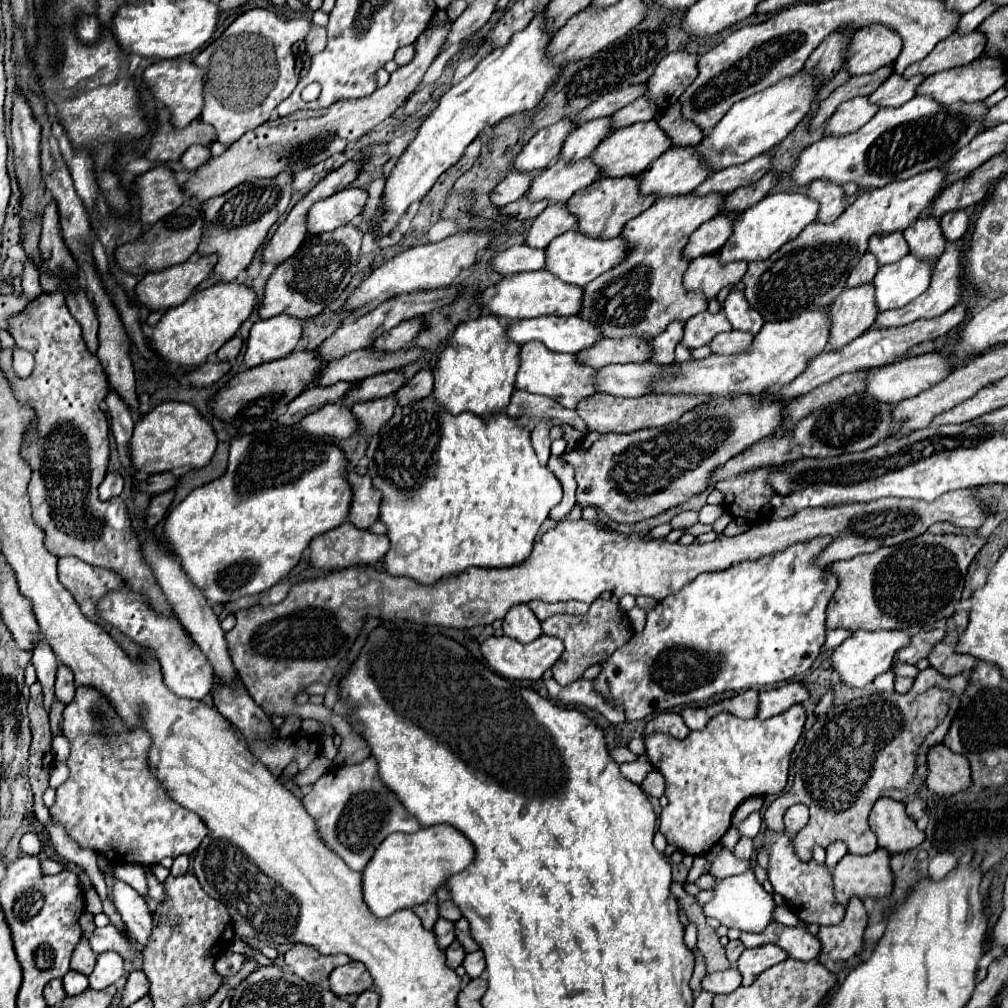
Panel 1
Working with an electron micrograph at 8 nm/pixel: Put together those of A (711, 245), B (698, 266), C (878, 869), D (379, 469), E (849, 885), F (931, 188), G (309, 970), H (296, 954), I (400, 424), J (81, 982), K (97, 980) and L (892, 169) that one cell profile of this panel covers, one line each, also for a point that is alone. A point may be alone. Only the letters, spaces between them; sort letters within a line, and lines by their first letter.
A
B
C E
D I
F
G H
J
K
L

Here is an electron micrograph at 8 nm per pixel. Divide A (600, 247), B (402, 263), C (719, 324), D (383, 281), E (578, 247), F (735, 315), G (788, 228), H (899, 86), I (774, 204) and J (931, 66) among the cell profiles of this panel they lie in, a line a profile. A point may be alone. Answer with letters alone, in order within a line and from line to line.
A E
B D
C
F
G I
H
J

